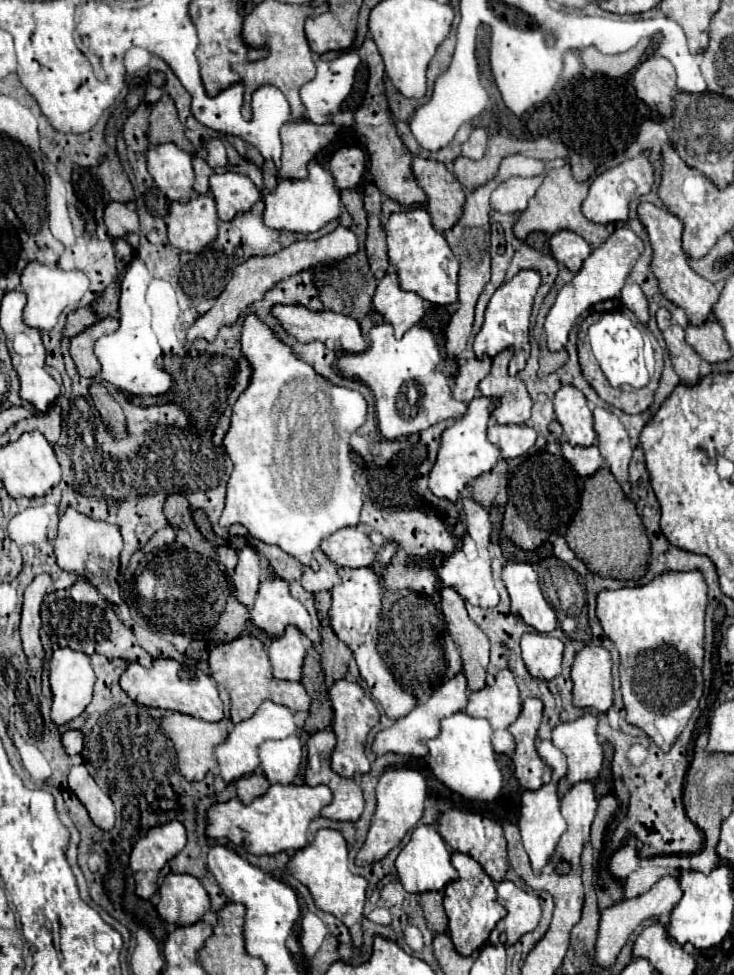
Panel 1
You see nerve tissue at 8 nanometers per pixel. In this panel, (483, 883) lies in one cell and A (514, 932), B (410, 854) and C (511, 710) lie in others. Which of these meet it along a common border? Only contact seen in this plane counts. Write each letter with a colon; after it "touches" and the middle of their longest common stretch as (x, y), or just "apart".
A: touches (500, 903)
B: touches (455, 869)
C: apart

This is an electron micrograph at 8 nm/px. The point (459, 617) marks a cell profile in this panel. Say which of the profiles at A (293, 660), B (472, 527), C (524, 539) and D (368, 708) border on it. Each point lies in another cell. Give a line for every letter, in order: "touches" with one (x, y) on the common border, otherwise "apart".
A: apart
B: touches (456, 592)
C: apart
D: apart

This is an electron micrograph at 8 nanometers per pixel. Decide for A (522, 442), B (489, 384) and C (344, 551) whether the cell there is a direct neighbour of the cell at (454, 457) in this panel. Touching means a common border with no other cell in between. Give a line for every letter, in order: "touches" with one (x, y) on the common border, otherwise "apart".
A: touches (492, 442)
B: touches (494, 400)
C: apart

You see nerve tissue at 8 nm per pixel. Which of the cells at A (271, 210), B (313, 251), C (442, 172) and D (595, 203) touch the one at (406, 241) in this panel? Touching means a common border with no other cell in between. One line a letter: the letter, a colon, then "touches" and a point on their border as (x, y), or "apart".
A: apart
B: apart
C: touches (431, 221)
D: apart

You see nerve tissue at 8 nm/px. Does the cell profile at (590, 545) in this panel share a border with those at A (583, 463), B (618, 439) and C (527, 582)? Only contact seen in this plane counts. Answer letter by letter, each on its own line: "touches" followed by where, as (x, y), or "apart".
A: touches (594, 472)
B: touches (616, 480)
C: apart

